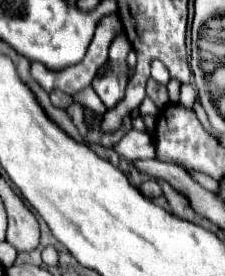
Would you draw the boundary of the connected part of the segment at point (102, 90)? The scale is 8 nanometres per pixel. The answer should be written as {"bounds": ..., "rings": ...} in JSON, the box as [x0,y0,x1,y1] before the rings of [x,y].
{"bounds":[91,35,131,109],"rings":[[[126,35],[117,36],[109,47],[108,71],[101,78],[95,77],[91,83],[107,109],[113,109],[125,95],[130,75],[126,60],[131,49]]]}

